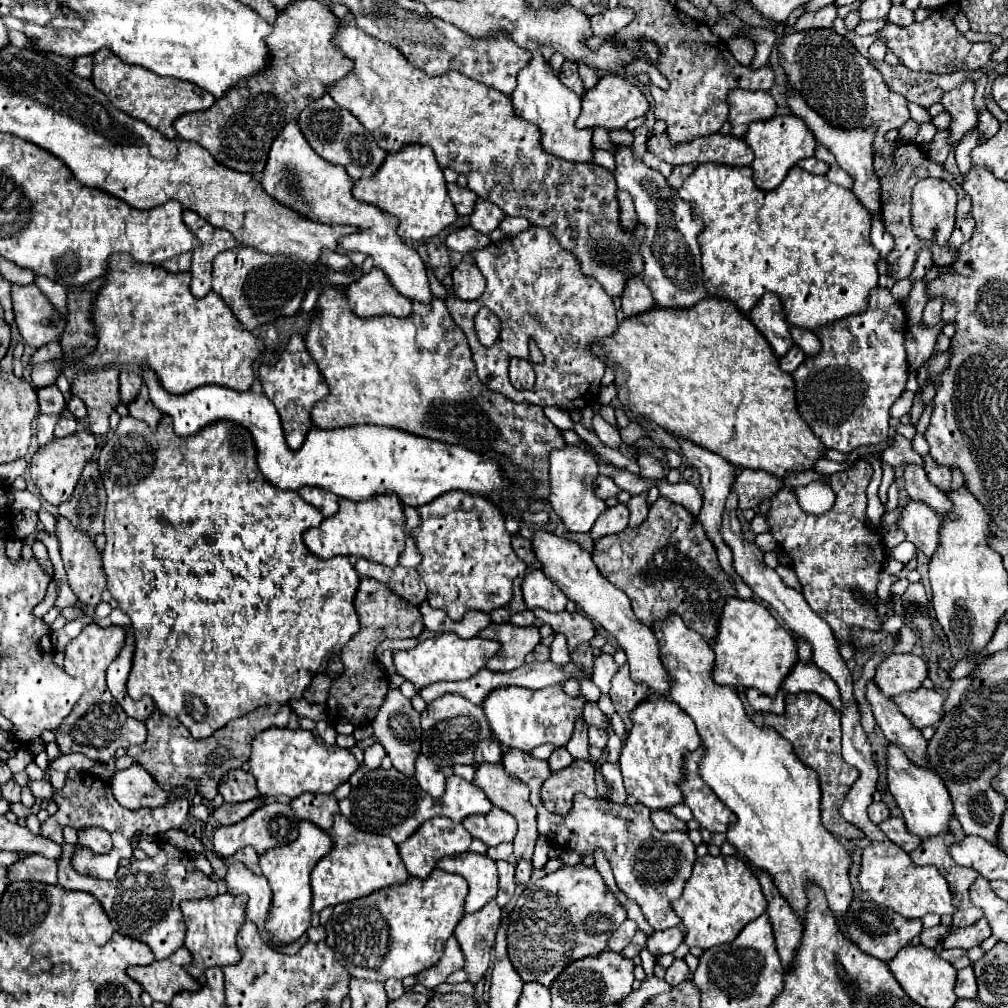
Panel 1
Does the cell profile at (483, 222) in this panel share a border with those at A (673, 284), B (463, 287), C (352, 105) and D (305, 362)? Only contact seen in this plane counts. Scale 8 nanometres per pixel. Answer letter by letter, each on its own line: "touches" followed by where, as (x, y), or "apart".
A: apart
B: apart
C: touches (493, 203)
D: apart

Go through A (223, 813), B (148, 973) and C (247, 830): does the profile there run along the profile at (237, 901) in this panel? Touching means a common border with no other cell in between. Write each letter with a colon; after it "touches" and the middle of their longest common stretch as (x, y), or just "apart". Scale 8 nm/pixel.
A: apart
B: touches (189, 964)
C: apart

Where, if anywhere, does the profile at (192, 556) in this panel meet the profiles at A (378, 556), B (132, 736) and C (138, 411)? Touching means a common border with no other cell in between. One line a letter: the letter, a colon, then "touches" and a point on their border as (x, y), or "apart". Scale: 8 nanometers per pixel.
A: touches (311, 551)
B: touches (130, 667)
C: touches (146, 422)

